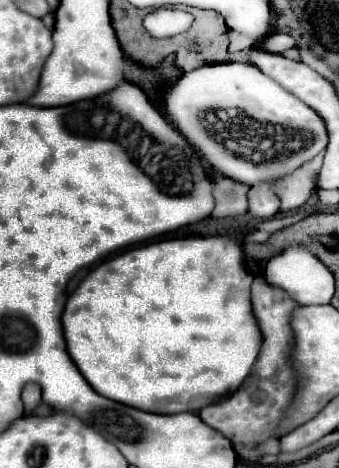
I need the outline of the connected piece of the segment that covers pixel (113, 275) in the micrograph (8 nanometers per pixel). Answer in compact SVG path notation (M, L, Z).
M240 233L236 235L214 235L214 237L188 237L188 239L168 239L158 243L148 243L136 249L130 249L114 259L108 259L100 263L82 283L80 287L68 297L66 309L62 315L64 325L64 337L68 345L68 353L72 361L78 365L84 379L90 383L90 387L100 393L102 397L108 397L112 401L150 411L150 413L180 413L180 411L192 411L198 413L202 405L212 405L214 401L220 401L222 397L234 393L242 381L250 375L250 369L258 357L258 349L262 347L262 333L258 333L258 323L254 321L252 305L250 305L250 285L254 281L254 275L246 271L244 257L240 249Z

